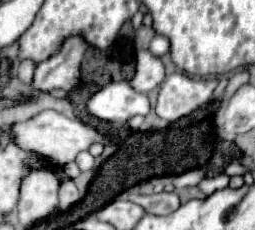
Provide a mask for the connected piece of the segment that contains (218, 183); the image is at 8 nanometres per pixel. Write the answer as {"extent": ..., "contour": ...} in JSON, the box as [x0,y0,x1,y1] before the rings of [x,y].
{"extent":[199,176,229,196],"contour":[[[215,176],[215,178],[205,178],[205,180],[199,184],[199,188],[209,196],[209,194],[213,194],[213,192],[217,192],[217,190],[227,188],[227,184],[229,184],[229,178],[227,178],[227,176],[223,176],[223,178]]]}

